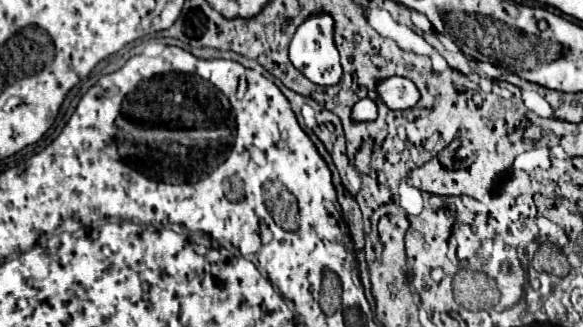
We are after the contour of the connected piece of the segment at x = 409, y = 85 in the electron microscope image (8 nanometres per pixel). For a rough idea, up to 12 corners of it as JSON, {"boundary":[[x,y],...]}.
{"boundary":[[396,75],[380,81],[376,93],[394,111],[420,99],[410,79]]}

